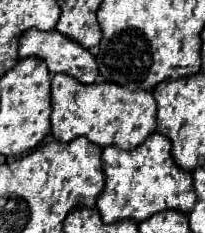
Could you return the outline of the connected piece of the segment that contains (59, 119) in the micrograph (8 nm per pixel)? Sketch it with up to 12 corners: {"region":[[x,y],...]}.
{"region":[[51,81],[51,131],[139,147],[155,99],[133,85]]}

